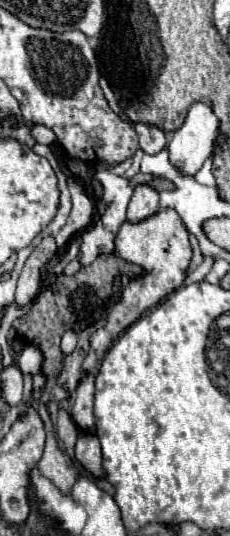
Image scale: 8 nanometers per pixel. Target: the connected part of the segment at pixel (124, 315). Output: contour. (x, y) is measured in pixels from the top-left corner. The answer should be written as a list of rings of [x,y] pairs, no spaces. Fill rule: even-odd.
[[[162,208],[156,214],[140,220],[140,222],[124,222],[116,234],[116,252],[118,256],[122,256],[128,262],[134,262],[138,266],[142,266],[146,270],[146,274],[138,280],[132,280],[130,286],[126,286],[122,290],[122,302],[118,302],[118,306],[108,310],[108,324],[94,332],[92,340],[90,340],[90,354],[84,360],[84,378],[80,380],[74,396],[72,396],[72,406],[70,406],[70,414],[74,418],[74,422],[90,432],[94,430],[94,416],[92,416],[92,402],[94,402],[94,368],[100,364],[100,360],[104,358],[106,350],[112,346],[112,342],[118,338],[118,334],[122,330],[126,330],[144,310],[152,308],[154,304],[158,304],[166,294],[170,294],[172,290],[176,290],[186,276],[186,268],[190,264],[190,242],[188,242],[188,230],[184,230],[184,224],[180,222],[180,216],[176,214],[176,210],[172,208]]]

